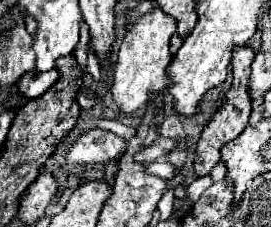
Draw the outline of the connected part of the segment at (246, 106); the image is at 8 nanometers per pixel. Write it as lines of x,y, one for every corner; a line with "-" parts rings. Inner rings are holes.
243,47
243,49
235,49
233,51
233,85
231,89
225,93
225,103
219,107
219,111
213,115
211,123
205,127
199,143
197,143
197,157
195,157
195,171
199,177
209,175
211,169
221,161
221,147
239,137
239,133
247,127
249,117
251,117
251,95
249,95
249,75
251,75
251,61
253,61
255,53
251,51
251,47

